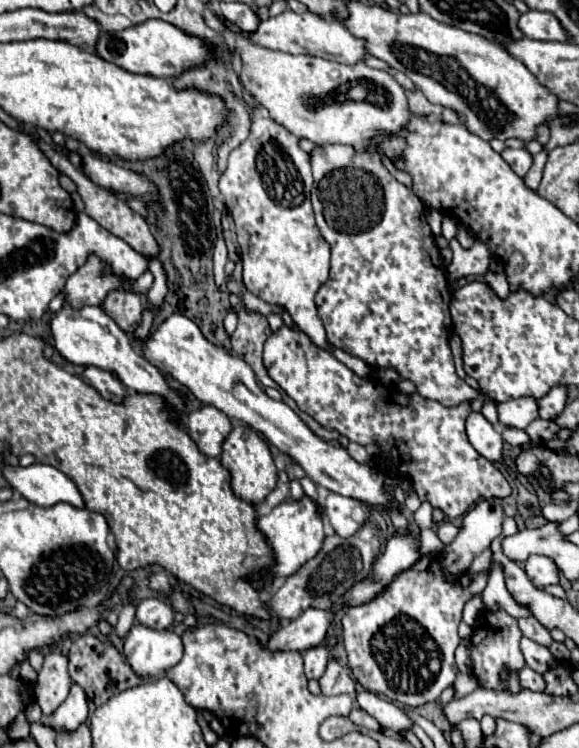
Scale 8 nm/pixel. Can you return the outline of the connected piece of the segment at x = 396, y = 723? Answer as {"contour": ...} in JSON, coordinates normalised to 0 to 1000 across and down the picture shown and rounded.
{"contour":[[[639,924],[618,926],[615,937],[618,937],[618,943],[622,943],[636,956],[642,956],[660,972],[677,975],[677,977],[708,977],[708,975],[712,975],[708,959],[705,959],[687,943],[680,943],[677,937],[656,932],[656,929],[649,929],[649,926],[639,926]]]}

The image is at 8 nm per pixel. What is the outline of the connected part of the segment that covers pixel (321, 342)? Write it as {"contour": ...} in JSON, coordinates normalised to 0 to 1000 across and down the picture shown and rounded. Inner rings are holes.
{"contour":[[[442,140],[435,178],[397,205],[394,226],[380,237],[380,255],[387,261],[390,279],[408,298],[415,346],[421,354],[421,384],[463,405],[494,410],[508,432],[542,453],[542,461],[570,469],[618,504],[639,504],[642,496],[625,480],[563,456],[563,445],[542,408],[546,389],[566,373],[570,330],[546,306],[535,250],[535,215],[515,197],[515,183],[470,162],[456,143]]]}

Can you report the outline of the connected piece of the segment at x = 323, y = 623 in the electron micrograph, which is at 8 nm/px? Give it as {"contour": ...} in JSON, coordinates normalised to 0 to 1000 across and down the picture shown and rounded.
{"contour":[[[532,814],[515,828],[470,846],[456,865],[466,870],[528,870],[546,865],[563,854],[573,825],[573,817]]]}

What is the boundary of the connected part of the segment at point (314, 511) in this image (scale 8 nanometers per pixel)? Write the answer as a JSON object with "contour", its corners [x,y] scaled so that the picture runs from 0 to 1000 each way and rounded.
{"contour":[[[525,664],[522,670],[494,670],[494,672],[477,675],[463,689],[446,694],[442,705],[456,715],[459,726],[470,734],[470,745],[473,745],[473,753],[463,761],[446,761],[428,769],[428,779],[442,790],[449,790],[459,782],[463,769],[470,774],[508,769],[532,747],[539,747],[553,737],[556,723],[560,723],[556,691],[549,689],[549,678],[532,664]]]}

